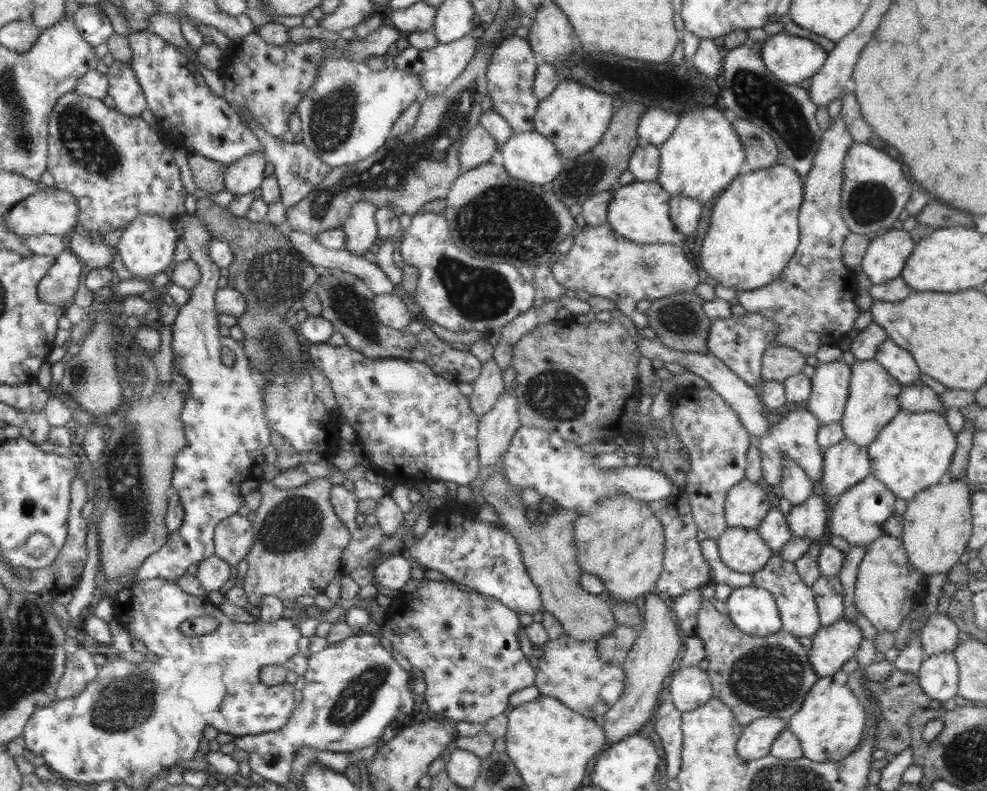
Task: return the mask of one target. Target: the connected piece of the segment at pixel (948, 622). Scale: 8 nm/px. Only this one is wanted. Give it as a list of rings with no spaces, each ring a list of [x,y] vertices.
[[[938,611],[930,614],[919,632],[924,653],[927,657],[944,652],[953,652],[959,646],[962,633],[947,614]]]

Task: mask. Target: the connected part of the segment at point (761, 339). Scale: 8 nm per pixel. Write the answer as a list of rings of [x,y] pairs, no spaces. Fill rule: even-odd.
[[[756,313],[732,315],[730,318],[713,319],[708,332],[707,349],[709,354],[719,358],[743,382],[753,386],[757,382],[764,383],[762,378],[762,358],[766,347],[770,345],[778,334],[778,326],[768,318]]]

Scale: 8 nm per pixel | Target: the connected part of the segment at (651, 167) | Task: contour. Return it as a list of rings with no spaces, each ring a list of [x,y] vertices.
[[[639,144],[630,154],[628,170],[639,182],[653,182],[659,178],[659,146]]]

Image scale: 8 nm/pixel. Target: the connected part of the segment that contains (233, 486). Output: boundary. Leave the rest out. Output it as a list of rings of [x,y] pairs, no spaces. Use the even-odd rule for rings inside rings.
[[[187,213],[184,217],[184,231],[180,232],[181,240],[187,245],[192,259],[200,269],[201,279],[190,289],[190,300],[178,307],[178,315],[171,324],[172,351],[174,359],[172,366],[190,380],[191,392],[184,393],[184,408],[182,408],[182,426],[186,446],[174,458],[174,474],[172,474],[172,488],[178,493],[178,500],[182,501],[184,516],[178,530],[167,536],[167,542],[158,549],[157,553],[147,556],[146,560],[137,568],[136,577],[131,587],[149,579],[162,579],[177,582],[194,563],[215,554],[215,528],[222,519],[238,513],[245,503],[246,495],[258,490],[263,478],[263,469],[268,464],[264,455],[264,448],[271,444],[269,428],[266,422],[266,408],[264,396],[257,375],[251,368],[249,360],[244,356],[242,348],[232,337],[222,336],[218,331],[218,313],[215,308],[215,294],[220,280],[220,267],[214,263],[209,254],[209,245],[214,240],[204,221],[198,219],[195,213]],[[222,356],[234,356],[232,364],[224,364]]]

